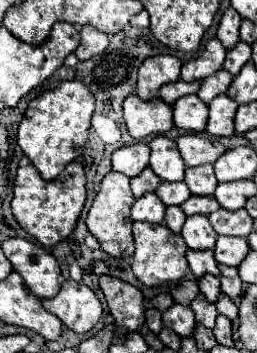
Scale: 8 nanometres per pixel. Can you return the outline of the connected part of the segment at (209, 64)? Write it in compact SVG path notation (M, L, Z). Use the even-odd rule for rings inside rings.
M211 38L199 58L189 60L187 64L183 64L183 68L181 68L181 80L195 82L195 80L203 80L203 78L215 74L223 66L225 52L227 50L223 48L223 44L217 38Z

